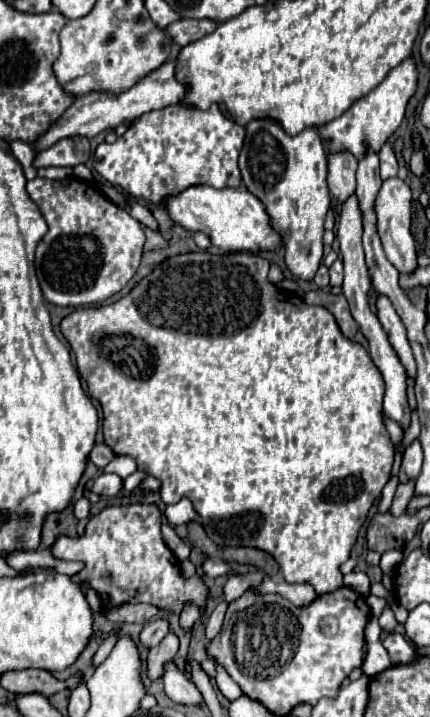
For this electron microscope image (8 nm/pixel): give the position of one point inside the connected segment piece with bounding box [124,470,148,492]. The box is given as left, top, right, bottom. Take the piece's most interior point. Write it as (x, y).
(134, 480)

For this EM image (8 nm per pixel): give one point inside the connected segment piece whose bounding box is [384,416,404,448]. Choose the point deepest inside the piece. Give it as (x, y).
(396, 434)

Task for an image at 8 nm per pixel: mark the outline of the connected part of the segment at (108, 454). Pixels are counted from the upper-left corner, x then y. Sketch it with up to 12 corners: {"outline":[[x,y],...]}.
{"outline":[[96,444],[90,462],[102,470],[112,458],[106,444]]}

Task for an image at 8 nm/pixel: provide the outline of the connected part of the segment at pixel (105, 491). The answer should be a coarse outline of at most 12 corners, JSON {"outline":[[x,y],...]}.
{"outline":[[100,474],[92,492],[116,496],[122,490],[118,474]]}

